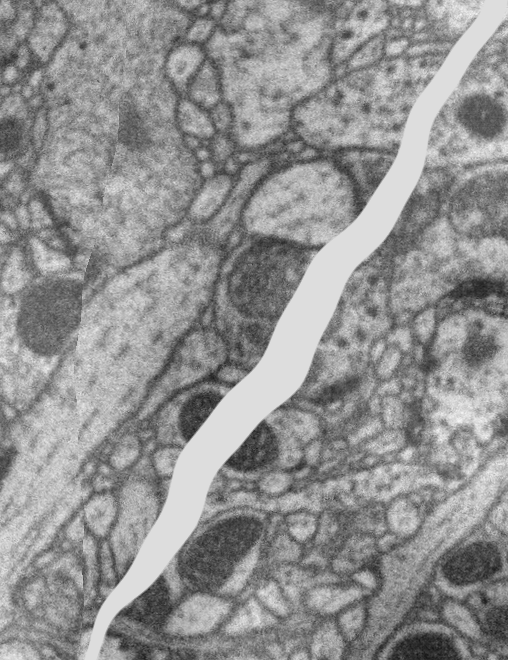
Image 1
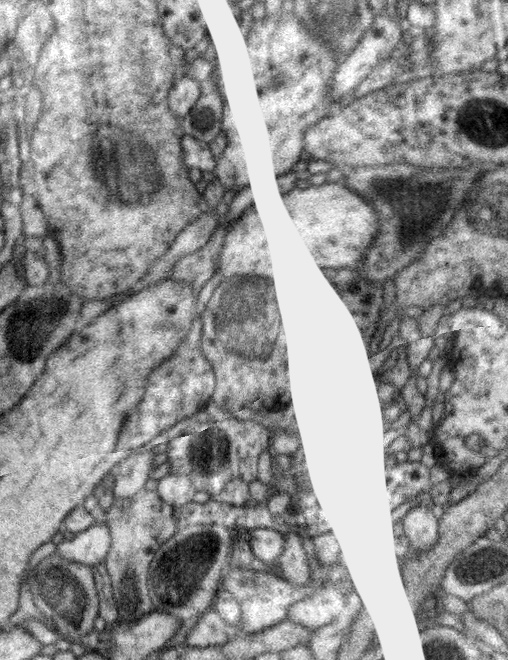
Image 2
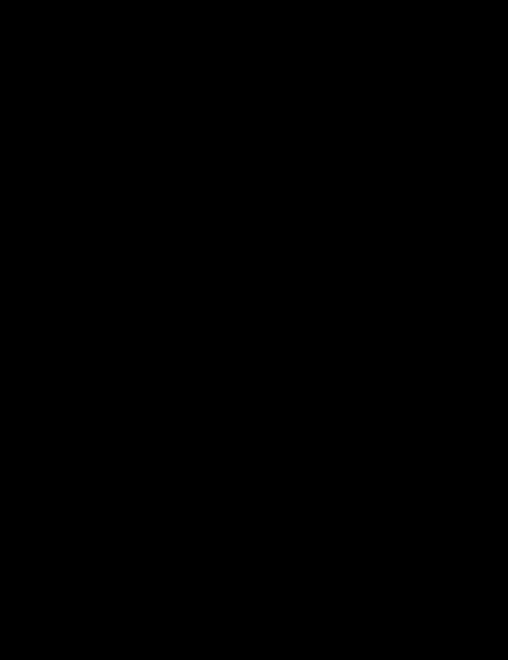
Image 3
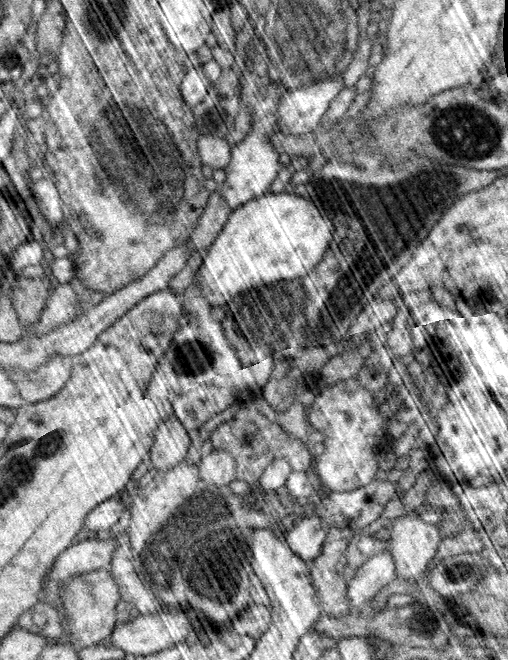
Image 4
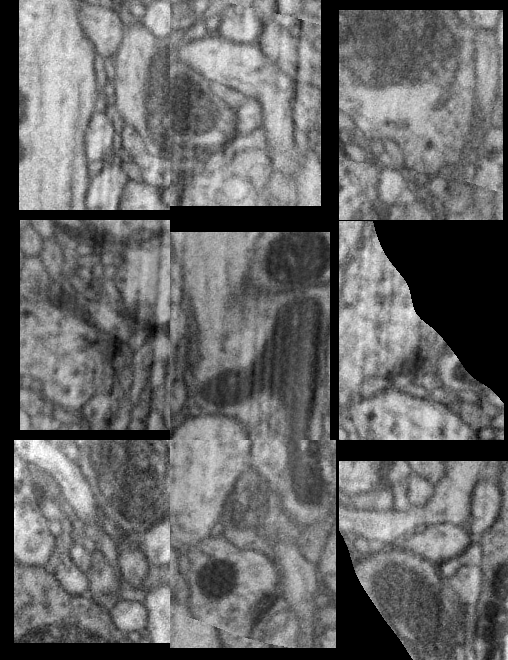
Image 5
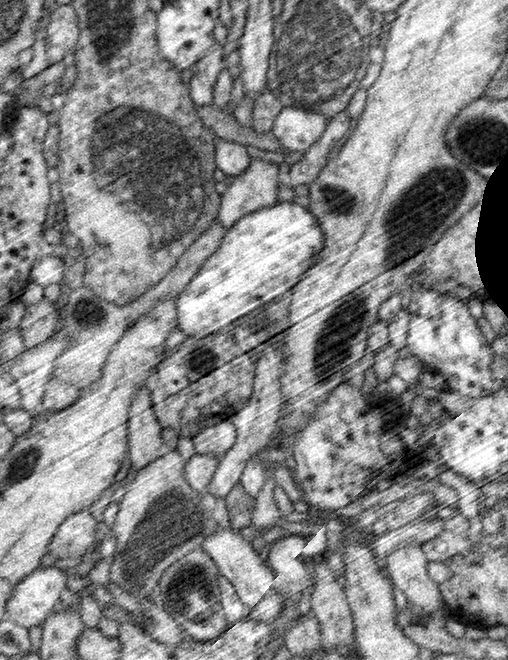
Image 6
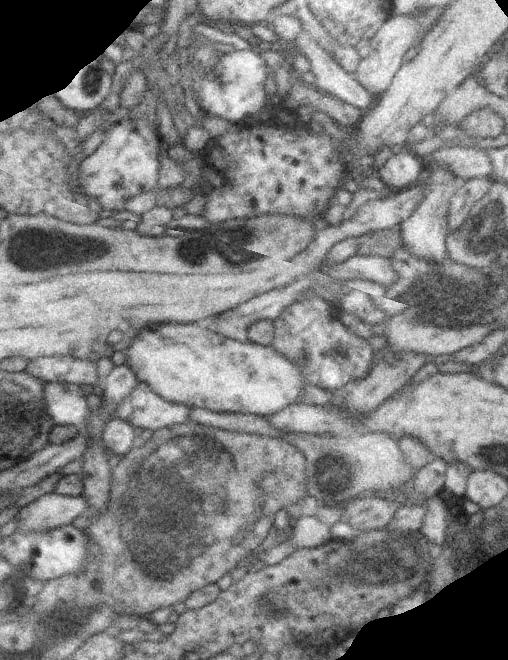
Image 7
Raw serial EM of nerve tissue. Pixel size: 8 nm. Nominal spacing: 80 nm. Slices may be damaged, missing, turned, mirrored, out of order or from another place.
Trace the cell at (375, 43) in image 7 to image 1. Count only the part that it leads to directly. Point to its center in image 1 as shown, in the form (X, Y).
(402, 519)

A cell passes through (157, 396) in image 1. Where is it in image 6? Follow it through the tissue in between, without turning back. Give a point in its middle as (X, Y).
(212, 378)

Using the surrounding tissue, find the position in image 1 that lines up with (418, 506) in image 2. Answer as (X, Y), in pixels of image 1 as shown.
(402, 506)

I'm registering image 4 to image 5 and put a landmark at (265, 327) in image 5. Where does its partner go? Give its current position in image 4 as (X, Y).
(404, 169)

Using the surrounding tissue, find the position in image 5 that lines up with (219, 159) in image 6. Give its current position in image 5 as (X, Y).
(127, 620)

